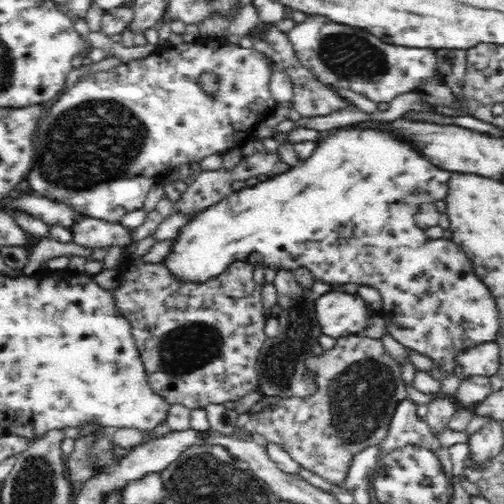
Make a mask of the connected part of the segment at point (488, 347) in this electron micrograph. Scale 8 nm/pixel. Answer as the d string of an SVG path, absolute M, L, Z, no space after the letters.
M492 341L462 352L456 359L453 371L460 380L478 374L491 377L496 372L496 366L498 366L498 345Z

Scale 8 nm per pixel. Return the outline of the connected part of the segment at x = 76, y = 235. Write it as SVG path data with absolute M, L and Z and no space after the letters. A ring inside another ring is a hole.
M75 213L69 230L72 232L72 242L83 247L108 249L112 245L118 245L125 249L129 245L128 228L119 222Z

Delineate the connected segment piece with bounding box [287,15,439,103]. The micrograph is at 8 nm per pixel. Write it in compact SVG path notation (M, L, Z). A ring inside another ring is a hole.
M307 15L303 22L296 23L287 32L287 37L297 62L300 63L300 66L308 69L317 81L325 83L329 87L353 90L367 96L376 103L379 101L389 102L399 93L412 91L420 84L420 80L424 76L439 74L434 51L384 44L382 40L378 40L376 36L372 36L372 34L360 30L360 28L350 28L350 26L344 26L344 24L332 22L328 17L324 18L322 15Z

